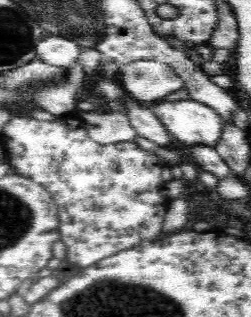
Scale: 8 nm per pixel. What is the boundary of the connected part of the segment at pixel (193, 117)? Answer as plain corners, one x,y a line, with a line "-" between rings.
193,99
151,105
155,116
181,143
213,145
221,140
224,122
215,109

